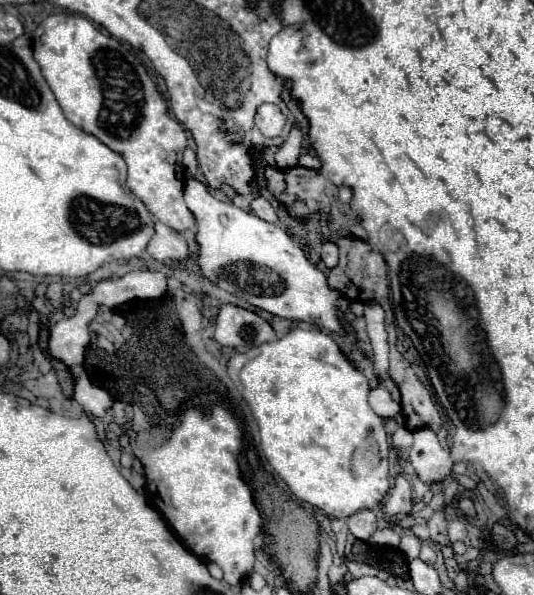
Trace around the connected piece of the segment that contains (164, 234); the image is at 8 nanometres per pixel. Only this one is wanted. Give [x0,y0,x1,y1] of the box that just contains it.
[146,223,190,261]

